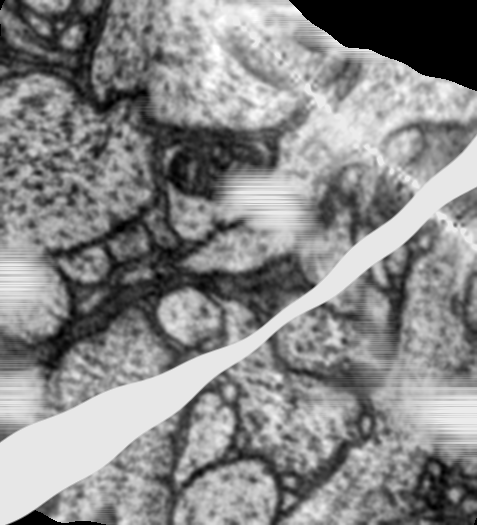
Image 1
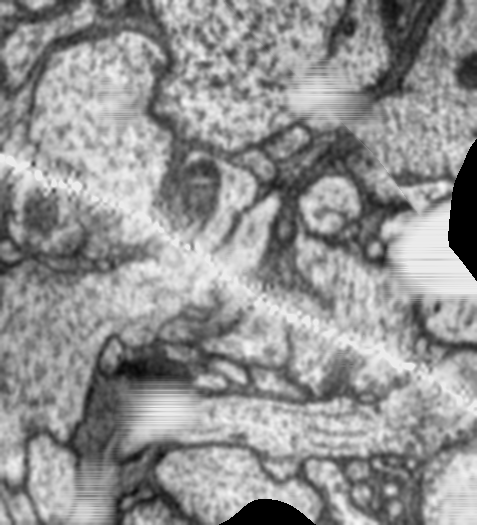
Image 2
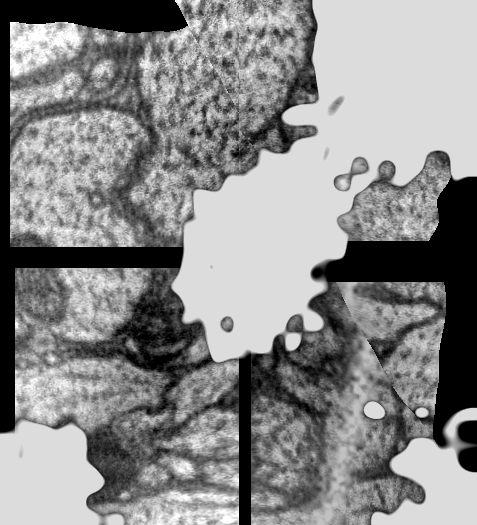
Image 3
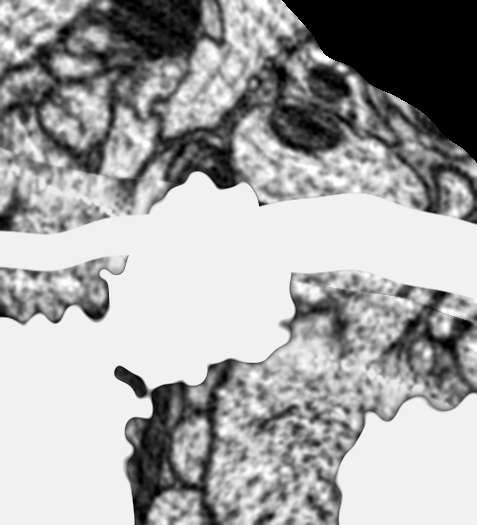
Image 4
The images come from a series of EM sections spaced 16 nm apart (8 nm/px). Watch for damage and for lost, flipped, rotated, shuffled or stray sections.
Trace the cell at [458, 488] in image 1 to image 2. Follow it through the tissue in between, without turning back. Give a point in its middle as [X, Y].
[391, 489]

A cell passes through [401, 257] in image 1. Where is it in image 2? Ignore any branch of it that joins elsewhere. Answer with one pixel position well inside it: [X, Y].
[210, 382]

